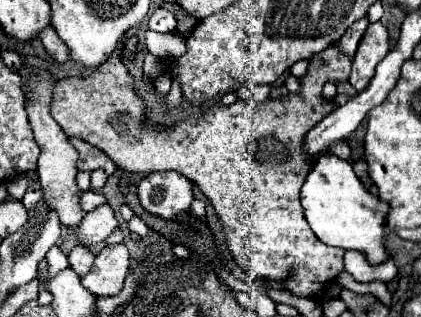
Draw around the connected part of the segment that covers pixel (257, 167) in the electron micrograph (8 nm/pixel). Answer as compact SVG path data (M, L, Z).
M122 37L108 57L104 65L100 65L88 77L68 77L56 83L56 93L52 97L52 117L60 123L68 137L78 137L88 141L90 145L102 149L120 169L130 173L152 173L152 171L178 171L184 177L192 179L200 191L212 201L224 231L228 249L234 261L244 269L244 273L252 281L259 278L286 279L288 269L294 269L290 281L286 281L288 291L298 297L312 297L324 289L324 283L336 279L336 275L344 269L342 257L344 249L324 245L312 231L304 217L300 205L300 187L304 177L310 171L312 161L304 161L304 153L300 153L300 137L308 133L308 129L326 117L334 103L322 97L322 85L327 81L337 84L347 81L352 67L352 57L342 53L336 45L316 53L310 59L308 73L300 77L300 91L288 93L282 99L266 99L262 103L250 103L246 99L236 99L232 105L212 103L204 113L180 121L172 127L164 127L154 123L148 117L148 105L134 91L134 77L126 71L126 65L120 59L120 51L126 37Z

